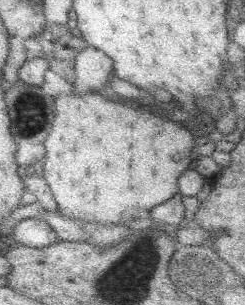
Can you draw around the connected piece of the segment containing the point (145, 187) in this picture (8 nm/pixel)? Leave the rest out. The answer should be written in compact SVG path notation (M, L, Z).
M75 93L56 95L54 109L54 123L44 141L46 155L42 178L52 191L56 212L64 218L100 226L127 226L135 218L138 219L140 210L150 212L154 206L179 193L178 177L188 167L193 166L190 155L196 135L180 127L178 122L166 123L160 117L154 117L152 113L146 113L142 109L104 101L96 93L84 93L82 97Z

